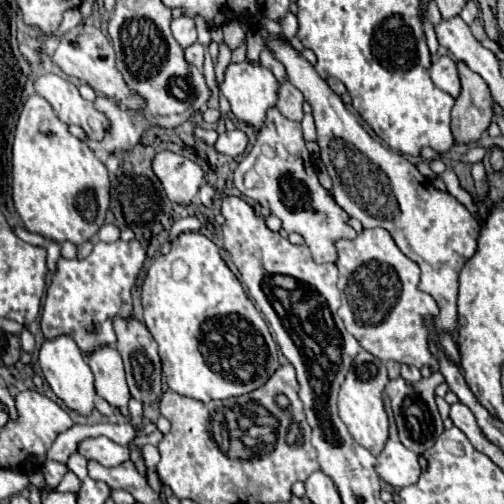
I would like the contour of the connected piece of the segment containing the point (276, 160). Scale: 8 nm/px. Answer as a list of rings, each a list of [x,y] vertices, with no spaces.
[[[276,106],[268,110],[252,152],[244,156],[234,170],[234,186],[244,196],[268,206],[270,212],[282,220],[282,228],[286,232],[302,234],[316,262],[336,262],[334,240],[356,236],[356,232],[346,224],[348,214],[318,182],[310,154],[302,140],[300,122],[282,116]]]

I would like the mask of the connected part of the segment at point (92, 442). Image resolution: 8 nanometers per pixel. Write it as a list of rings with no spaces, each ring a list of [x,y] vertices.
[[[106,436],[82,440],[78,444],[78,454],[84,456],[86,460],[96,460],[102,466],[116,466],[116,464],[122,464],[124,460],[130,458],[128,448],[124,448],[120,444],[114,444]]]

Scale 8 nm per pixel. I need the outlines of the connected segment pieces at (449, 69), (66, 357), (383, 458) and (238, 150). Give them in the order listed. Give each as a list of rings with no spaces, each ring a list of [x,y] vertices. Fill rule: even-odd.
[[[440,56],[438,60],[434,60],[430,68],[430,76],[432,76],[432,82],[440,90],[448,92],[454,98],[460,94],[458,70],[456,70],[456,62],[452,60],[452,56]]]
[[[60,336],[56,340],[44,340],[42,348],[40,348],[40,368],[44,378],[48,380],[50,388],[54,390],[54,394],[76,414],[80,416],[90,416],[94,410],[94,376],[92,370],[86,364],[84,354],[76,348],[74,340],[68,336]]]
[[[388,440],[378,456],[378,476],[394,488],[412,486],[420,478],[418,456],[410,452],[400,440]]]
[[[226,130],[224,134],[218,136],[216,140],[216,150],[222,152],[222,154],[228,154],[228,156],[240,156],[244,154],[246,146],[248,146],[248,136],[242,132],[242,130]]]

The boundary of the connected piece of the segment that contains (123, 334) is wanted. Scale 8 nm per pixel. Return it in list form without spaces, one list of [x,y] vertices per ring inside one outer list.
[[[116,318],[114,320],[114,332],[118,336],[116,350],[120,352],[120,356],[124,360],[126,380],[128,380],[128,388],[130,388],[132,398],[136,398],[142,404],[154,404],[154,402],[158,402],[160,396],[162,396],[162,368],[160,368],[158,346],[152,340],[152,334],[148,332],[148,328],[144,324],[140,324],[134,318],[130,318],[130,320]]]

